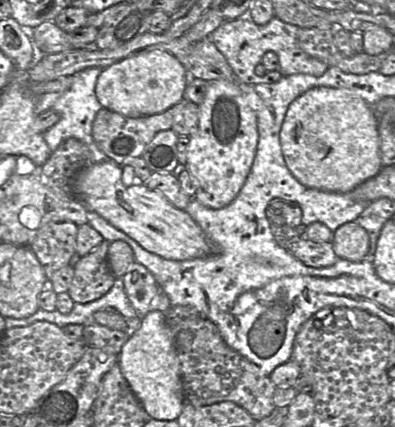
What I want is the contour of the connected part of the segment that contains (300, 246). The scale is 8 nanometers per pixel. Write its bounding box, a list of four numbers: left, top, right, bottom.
[288,239,338,268]

